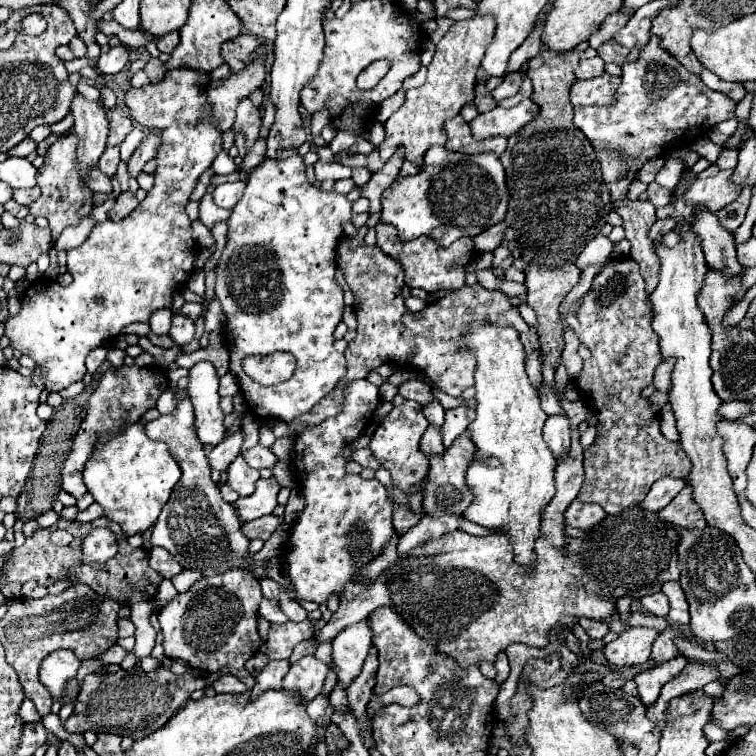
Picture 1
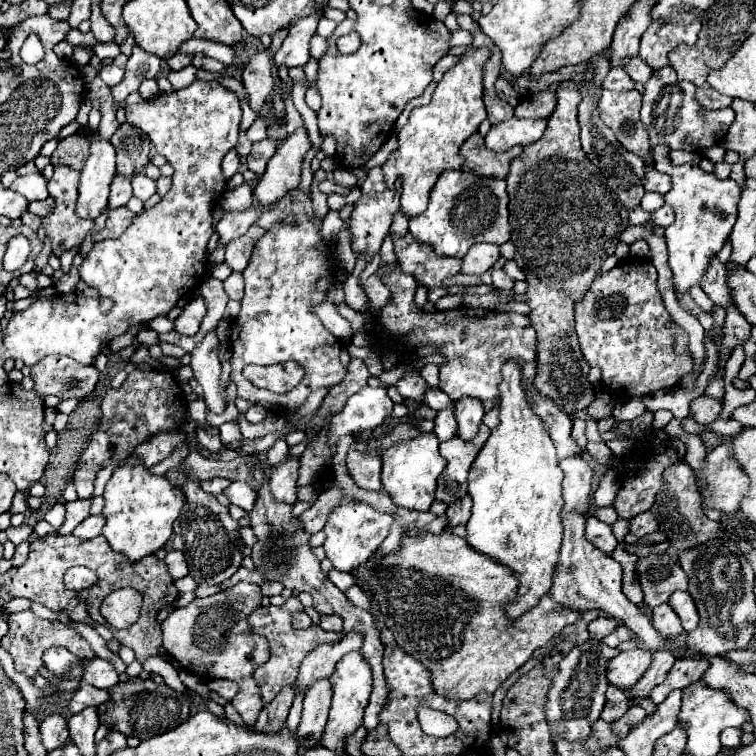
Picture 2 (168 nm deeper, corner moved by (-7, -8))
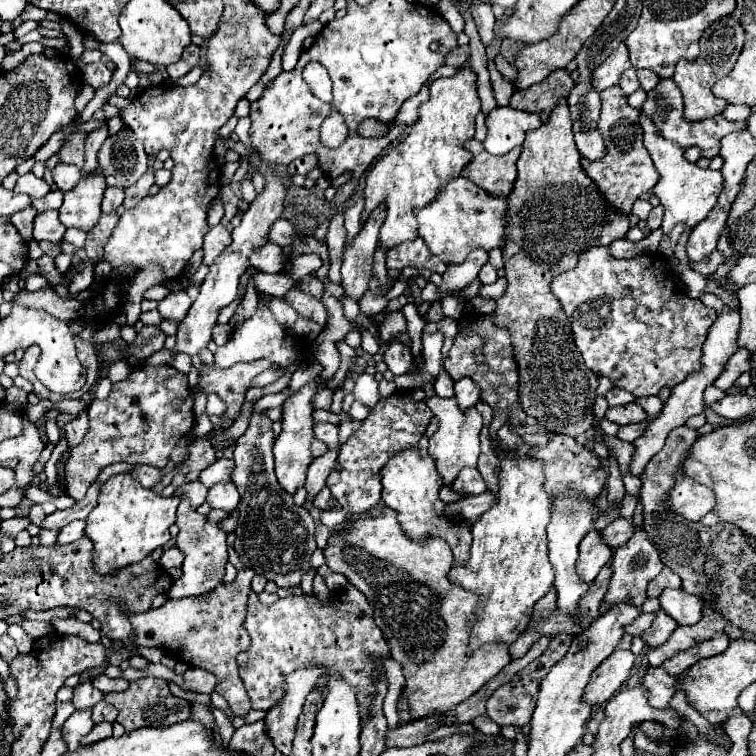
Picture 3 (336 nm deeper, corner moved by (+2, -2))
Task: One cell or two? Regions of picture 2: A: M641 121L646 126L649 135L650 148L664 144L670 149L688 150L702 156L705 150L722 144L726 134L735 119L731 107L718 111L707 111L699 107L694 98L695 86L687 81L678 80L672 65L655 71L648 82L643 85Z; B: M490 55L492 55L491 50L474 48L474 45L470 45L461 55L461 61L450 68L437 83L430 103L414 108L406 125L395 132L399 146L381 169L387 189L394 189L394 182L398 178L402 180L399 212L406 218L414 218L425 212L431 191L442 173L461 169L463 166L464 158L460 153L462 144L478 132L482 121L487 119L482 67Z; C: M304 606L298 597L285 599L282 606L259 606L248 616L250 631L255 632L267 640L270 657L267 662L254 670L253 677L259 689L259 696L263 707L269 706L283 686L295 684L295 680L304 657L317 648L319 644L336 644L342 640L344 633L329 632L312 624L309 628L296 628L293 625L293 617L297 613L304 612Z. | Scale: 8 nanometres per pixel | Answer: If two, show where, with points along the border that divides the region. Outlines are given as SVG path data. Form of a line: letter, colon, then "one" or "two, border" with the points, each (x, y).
A: one
B: one
C: one

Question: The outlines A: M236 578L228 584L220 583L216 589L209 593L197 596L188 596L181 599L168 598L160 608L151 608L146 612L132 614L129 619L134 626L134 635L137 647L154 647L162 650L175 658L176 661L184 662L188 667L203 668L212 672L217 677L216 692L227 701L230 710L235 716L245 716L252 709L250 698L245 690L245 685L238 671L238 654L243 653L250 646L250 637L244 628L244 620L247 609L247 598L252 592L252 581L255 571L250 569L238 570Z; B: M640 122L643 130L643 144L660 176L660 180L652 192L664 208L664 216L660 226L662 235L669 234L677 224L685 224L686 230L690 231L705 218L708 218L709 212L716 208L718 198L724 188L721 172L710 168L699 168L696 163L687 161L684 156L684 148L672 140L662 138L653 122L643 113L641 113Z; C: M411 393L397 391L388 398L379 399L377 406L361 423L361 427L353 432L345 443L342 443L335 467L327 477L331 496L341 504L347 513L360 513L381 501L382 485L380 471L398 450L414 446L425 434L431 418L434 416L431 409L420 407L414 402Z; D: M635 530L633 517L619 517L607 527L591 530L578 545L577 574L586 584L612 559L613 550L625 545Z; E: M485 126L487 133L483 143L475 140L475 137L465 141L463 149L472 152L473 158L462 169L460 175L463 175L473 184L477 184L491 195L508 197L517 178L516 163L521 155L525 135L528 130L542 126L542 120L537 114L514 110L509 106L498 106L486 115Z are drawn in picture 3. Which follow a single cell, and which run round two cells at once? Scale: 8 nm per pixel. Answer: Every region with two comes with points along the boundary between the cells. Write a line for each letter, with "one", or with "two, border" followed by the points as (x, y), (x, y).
A: one
B: one
C: one
D: two, border (600, 528), (601, 539), (612, 550)
E: two, border (483, 143), (482, 146), (491, 154), (506, 153), (513, 147), (521, 147)

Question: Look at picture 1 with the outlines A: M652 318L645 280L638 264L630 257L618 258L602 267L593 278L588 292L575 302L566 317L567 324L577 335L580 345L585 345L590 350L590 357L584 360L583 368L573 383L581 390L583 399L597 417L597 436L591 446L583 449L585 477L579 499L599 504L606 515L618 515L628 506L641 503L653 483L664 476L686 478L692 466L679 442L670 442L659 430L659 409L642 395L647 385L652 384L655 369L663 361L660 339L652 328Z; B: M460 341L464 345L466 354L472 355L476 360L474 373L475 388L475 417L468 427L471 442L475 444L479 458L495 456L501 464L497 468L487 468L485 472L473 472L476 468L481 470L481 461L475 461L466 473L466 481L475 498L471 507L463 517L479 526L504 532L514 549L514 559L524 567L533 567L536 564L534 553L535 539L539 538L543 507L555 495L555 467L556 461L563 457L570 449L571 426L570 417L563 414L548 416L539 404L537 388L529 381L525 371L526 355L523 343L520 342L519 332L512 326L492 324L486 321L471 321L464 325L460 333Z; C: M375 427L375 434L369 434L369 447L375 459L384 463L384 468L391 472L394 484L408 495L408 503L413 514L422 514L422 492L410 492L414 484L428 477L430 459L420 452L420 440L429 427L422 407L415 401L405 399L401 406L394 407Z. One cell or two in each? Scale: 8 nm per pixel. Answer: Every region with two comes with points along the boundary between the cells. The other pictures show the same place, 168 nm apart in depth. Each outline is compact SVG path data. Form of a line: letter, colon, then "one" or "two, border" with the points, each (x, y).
A: one
B: two, border (548, 416), (542, 426), (541, 435), (556, 460)
C: one

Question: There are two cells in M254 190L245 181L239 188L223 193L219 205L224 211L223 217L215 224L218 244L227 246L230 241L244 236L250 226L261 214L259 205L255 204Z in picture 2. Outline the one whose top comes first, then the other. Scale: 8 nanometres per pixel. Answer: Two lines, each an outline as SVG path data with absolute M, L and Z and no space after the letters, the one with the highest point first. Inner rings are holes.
M245 181L239 188L235 188L232 191L226 190L219 205L225 211L242 212L243 210L248 210L255 204L253 193L254 190Z
M257 204L242 212L224 211L221 220L215 224L215 232L220 236L217 243L225 247L230 241L244 236L250 226L258 220L259 214L261 211Z

